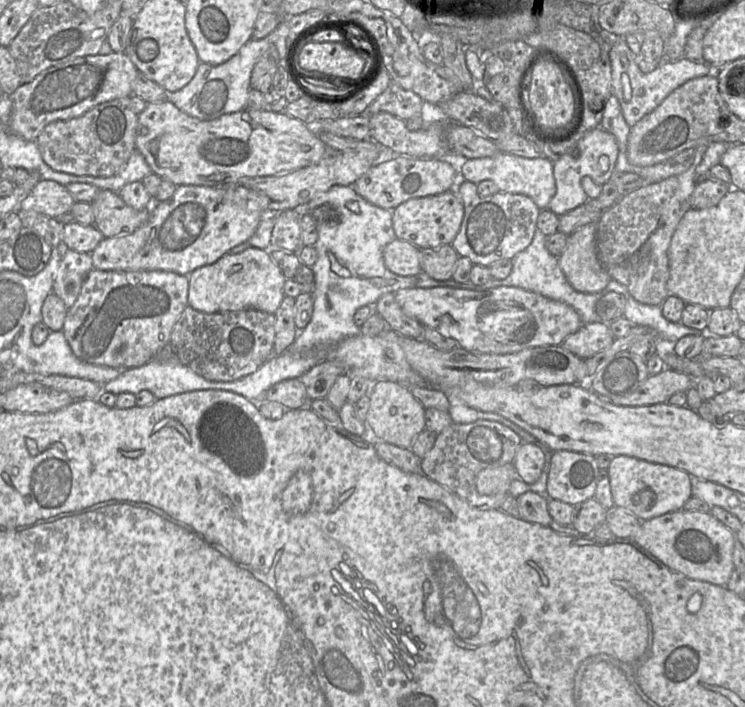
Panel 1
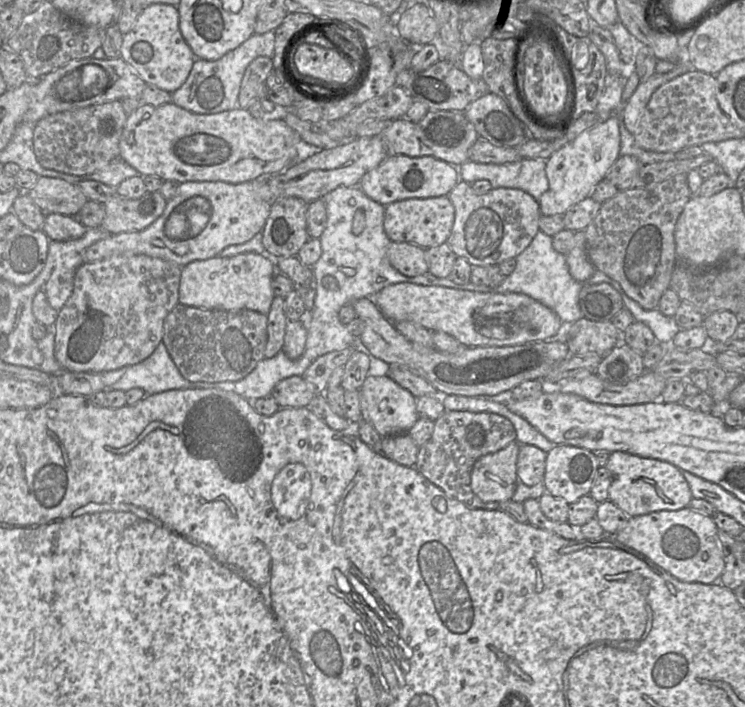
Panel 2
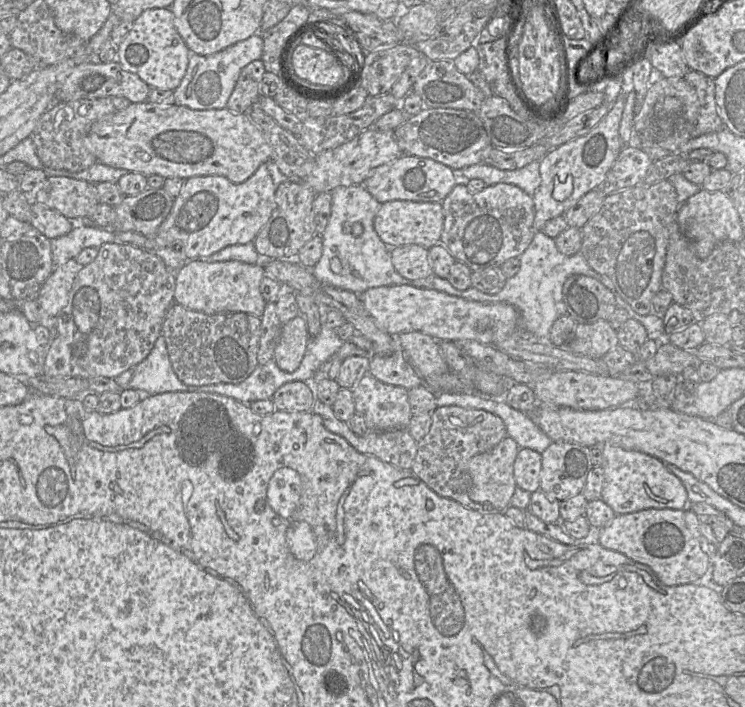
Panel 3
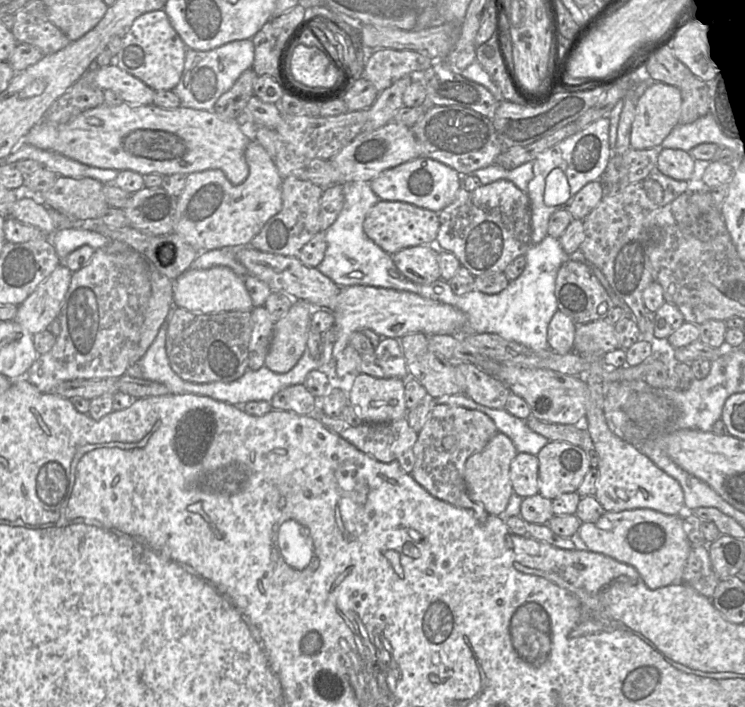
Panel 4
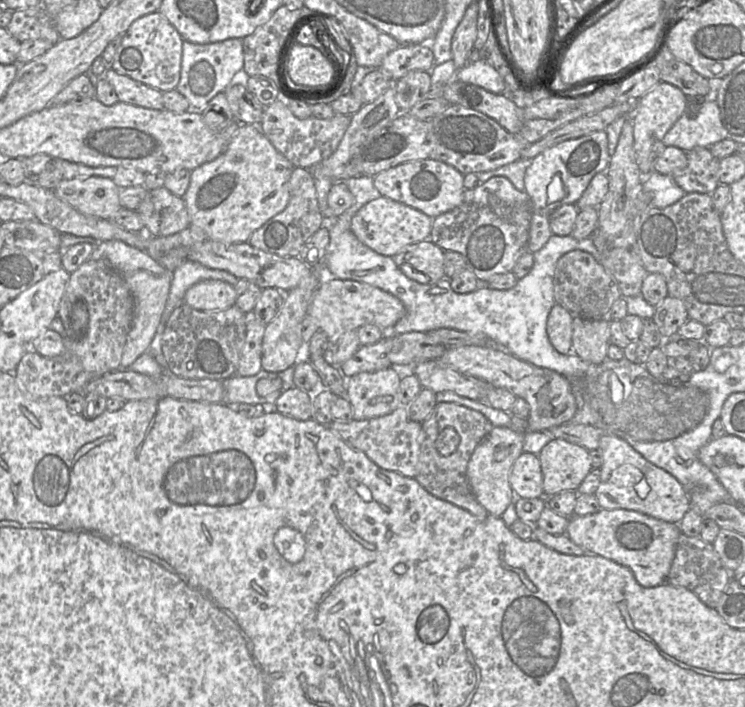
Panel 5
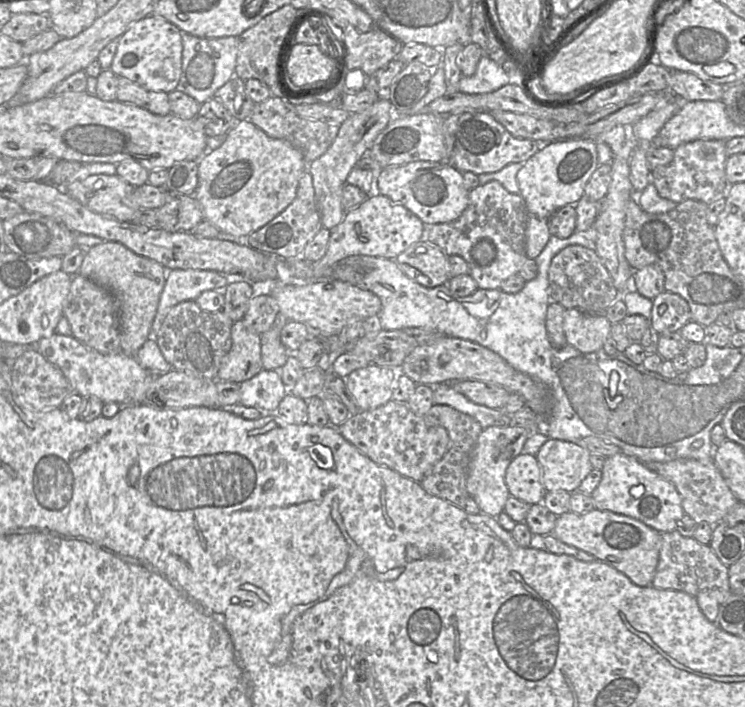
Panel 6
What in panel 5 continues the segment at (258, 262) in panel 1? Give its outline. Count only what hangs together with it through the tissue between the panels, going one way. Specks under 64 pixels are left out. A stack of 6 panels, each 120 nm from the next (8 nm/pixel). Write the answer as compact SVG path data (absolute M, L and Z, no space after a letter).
M204 280L191 286L184 295L184 304L196 310L212 312L235 305L235 287L220 280Z

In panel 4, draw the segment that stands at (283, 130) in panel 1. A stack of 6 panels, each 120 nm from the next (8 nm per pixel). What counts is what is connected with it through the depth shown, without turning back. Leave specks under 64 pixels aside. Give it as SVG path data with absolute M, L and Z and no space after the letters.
M125 102L113 107L102 104L80 113L65 124L40 121L30 129L23 141L88 166L131 170L142 176L188 175L220 169L232 184L239 185L249 175L245 150L251 141L250 132L235 119L219 116L213 109L205 111L184 106L164 109L153 104Z

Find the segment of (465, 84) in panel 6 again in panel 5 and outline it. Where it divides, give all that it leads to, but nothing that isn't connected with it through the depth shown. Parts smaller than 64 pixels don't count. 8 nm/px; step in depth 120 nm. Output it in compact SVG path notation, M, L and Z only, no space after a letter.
M481 59L458 69L455 78L495 94L502 94L505 89L504 79L497 70Z

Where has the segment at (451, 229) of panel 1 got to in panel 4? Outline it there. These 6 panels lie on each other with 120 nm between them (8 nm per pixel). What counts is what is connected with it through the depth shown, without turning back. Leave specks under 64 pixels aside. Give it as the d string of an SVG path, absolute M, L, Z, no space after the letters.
M379 200L367 213L363 231L384 252L392 256L408 247L435 245L439 226L439 215L436 212L405 202Z

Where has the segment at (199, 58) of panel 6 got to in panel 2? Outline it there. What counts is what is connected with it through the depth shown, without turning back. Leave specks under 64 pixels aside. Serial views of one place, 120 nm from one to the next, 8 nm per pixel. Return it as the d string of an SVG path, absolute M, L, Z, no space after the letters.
M274 31L254 33L218 60L195 59L185 83L171 94L172 103L196 114L215 114L238 108L238 95L246 68L257 57L265 56L272 59L274 45Z

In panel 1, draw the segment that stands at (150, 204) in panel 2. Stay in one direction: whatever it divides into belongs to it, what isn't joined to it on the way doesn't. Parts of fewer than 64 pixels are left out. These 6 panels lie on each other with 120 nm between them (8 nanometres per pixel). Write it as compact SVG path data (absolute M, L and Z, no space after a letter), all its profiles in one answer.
M102 189L93 201L94 225L104 237L132 233L144 225L151 208L134 209L127 205L118 192Z

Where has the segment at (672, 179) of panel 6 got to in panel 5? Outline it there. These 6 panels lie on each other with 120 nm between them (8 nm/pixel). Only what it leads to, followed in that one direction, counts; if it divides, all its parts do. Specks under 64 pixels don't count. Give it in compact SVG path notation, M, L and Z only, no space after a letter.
M706 147L685 152L687 152L687 166L681 172L673 173L673 180L686 193L712 194L720 184L718 180L720 160Z

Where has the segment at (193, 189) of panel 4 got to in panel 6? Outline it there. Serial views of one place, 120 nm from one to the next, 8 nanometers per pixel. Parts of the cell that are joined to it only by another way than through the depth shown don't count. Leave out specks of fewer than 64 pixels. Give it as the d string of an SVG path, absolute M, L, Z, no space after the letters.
M249 119L239 121L228 132L225 142L216 150L203 155L198 162L198 187L194 197L203 211L204 220L235 240L245 240L282 213L294 201L299 180L308 169L300 150L286 140L269 137Z

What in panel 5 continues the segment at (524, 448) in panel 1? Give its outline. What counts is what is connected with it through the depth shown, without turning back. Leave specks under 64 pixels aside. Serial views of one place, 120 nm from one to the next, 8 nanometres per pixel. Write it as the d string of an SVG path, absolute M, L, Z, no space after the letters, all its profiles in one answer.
M523 452L513 463L509 483L516 496L521 498L543 498L543 475L537 455Z

